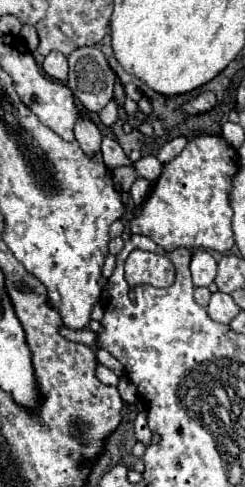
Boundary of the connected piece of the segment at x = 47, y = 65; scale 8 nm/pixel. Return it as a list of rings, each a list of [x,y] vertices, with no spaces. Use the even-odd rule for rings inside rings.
[[[51,51],[43,61],[43,71],[49,77],[65,83],[67,81],[67,57],[59,51]]]

